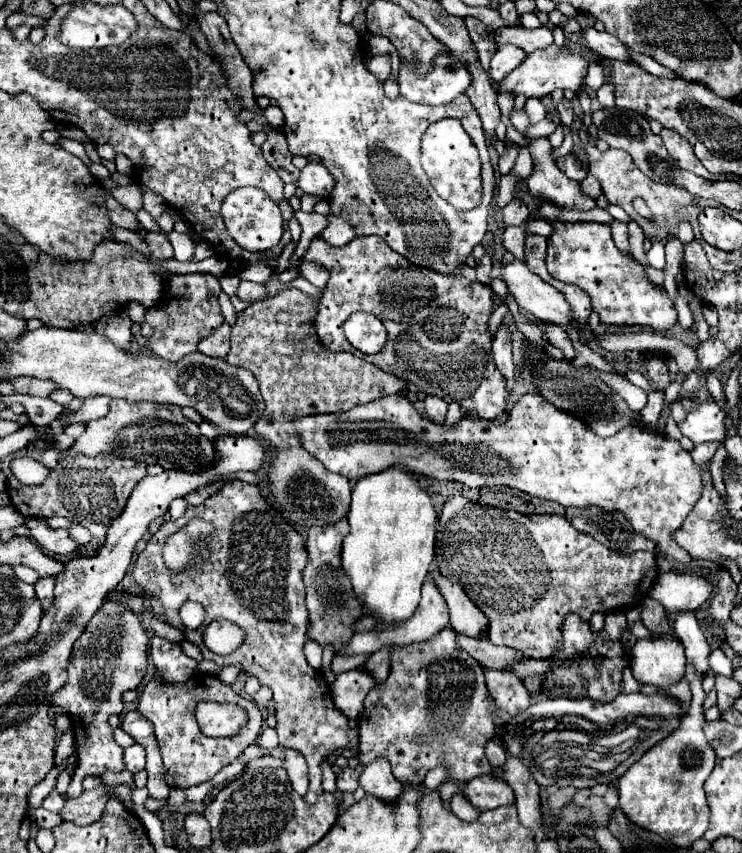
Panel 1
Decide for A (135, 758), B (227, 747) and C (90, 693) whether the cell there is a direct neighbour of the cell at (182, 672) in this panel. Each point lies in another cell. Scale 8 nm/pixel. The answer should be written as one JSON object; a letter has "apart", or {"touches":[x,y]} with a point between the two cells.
{"A":"apart","B":{"touches":[173,681]},"C":{"touches":[150,648]}}

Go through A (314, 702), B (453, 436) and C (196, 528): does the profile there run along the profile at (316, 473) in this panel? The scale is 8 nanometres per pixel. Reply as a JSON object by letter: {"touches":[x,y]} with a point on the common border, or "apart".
{"A":{"touches":[281,514]},"B":{"touches":[331,412]},"C":"apart"}

